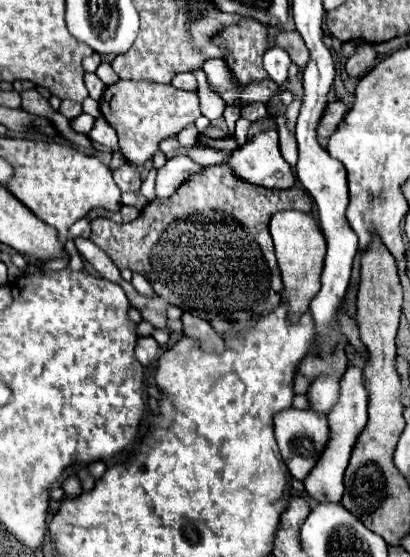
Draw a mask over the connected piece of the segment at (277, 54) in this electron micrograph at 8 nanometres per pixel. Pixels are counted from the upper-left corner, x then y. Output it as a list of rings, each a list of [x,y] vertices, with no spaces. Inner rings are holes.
[[[270,47],[264,53],[264,69],[268,71],[270,79],[278,85],[284,85],[284,81],[288,79],[288,67],[290,67],[290,55],[286,49],[280,47]]]

